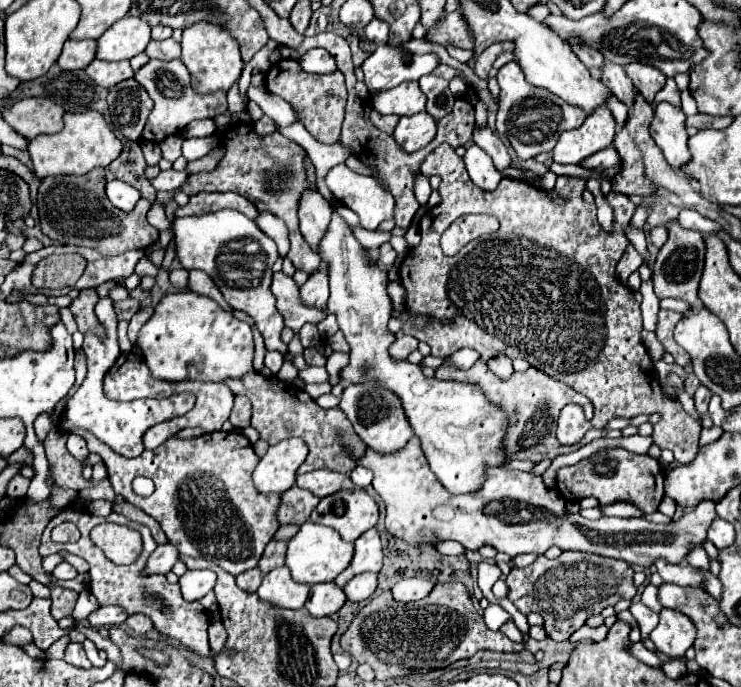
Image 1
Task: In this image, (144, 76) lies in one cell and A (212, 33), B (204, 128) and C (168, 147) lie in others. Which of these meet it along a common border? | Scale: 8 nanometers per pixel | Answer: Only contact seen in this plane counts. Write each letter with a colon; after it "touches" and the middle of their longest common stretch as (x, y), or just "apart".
A: touches (192, 84)
B: touches (196, 120)
C: touches (171, 135)

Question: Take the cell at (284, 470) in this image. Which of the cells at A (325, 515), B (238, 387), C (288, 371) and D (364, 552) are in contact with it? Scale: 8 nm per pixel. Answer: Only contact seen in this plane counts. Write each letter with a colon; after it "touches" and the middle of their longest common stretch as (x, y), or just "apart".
A: apart
B: touches (300, 439)
C: apart
D: apart

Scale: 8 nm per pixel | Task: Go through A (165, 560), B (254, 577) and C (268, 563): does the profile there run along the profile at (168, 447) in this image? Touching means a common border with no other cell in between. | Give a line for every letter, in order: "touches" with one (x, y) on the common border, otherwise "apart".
A: touches (173, 546)
B: touches (246, 570)
C: touches (263, 551)

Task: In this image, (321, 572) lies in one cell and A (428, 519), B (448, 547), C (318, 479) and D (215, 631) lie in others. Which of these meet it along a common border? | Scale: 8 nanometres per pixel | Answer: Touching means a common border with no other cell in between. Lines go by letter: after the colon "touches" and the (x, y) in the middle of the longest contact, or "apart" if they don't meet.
A: apart
B: apart
C: apart
D: apart

